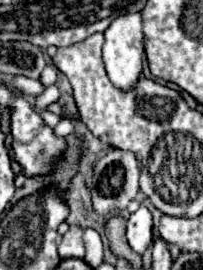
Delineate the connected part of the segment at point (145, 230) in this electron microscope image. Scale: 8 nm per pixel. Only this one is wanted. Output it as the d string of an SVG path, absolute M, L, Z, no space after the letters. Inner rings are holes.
M140 206L134 214L130 214L126 238L128 238L130 248L138 254L142 254L150 246L150 242L152 242L152 214L146 206Z

